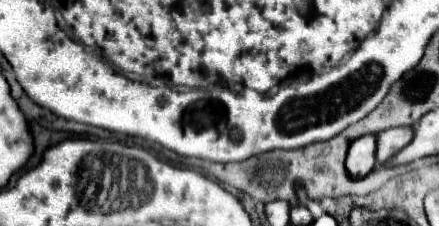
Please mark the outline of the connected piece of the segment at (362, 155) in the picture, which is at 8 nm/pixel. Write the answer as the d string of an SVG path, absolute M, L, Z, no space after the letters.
M366 134L352 142L346 156L346 170L352 178L364 178L376 166L376 134Z

